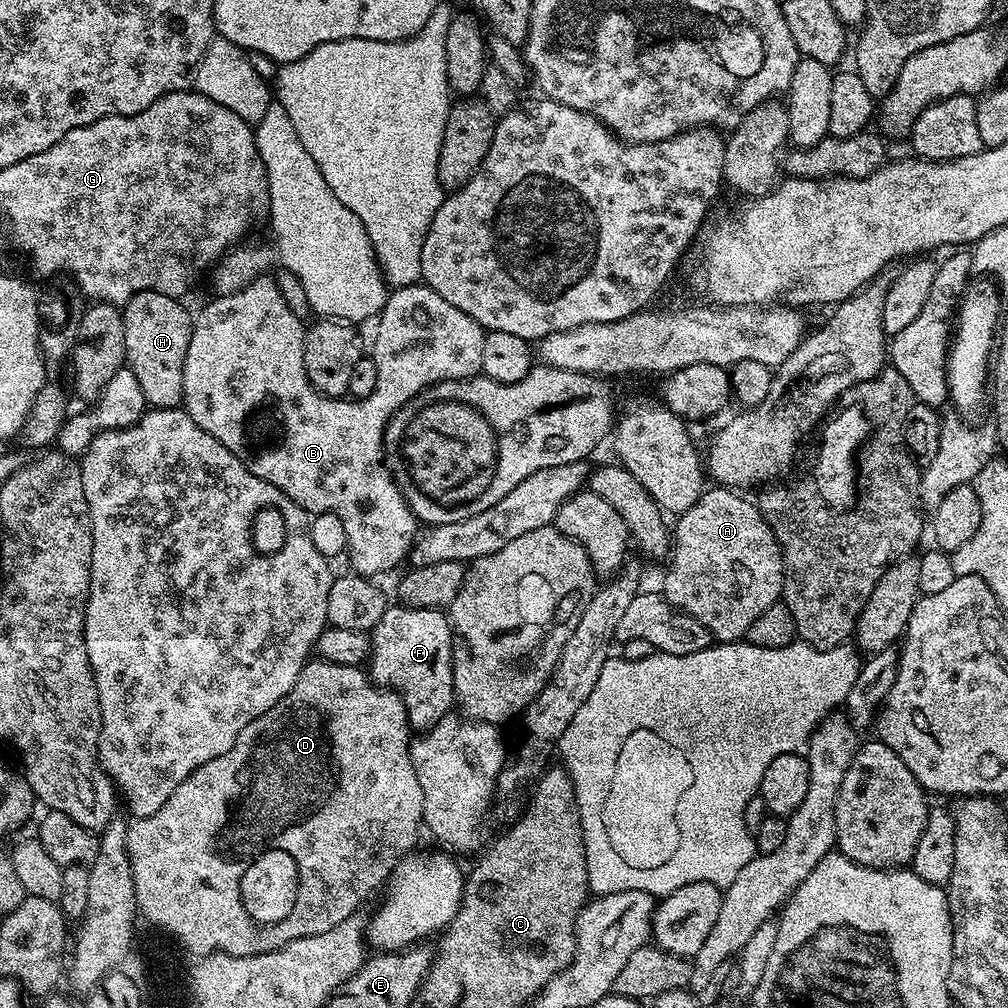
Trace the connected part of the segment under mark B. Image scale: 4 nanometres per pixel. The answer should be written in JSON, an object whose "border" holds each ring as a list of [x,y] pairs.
{"border":[[[268,274],[260,276],[251,284],[247,284],[240,292],[231,292],[225,296],[217,295],[216,300],[210,301],[200,313],[198,311],[195,313],[190,334],[190,346],[186,350],[186,362],[182,370],[182,390],[184,391],[182,407],[185,412],[190,414],[190,418],[194,418],[194,422],[198,426],[202,426],[202,430],[206,430],[206,434],[218,438],[218,442],[222,442],[222,446],[226,446],[226,450],[233,452],[254,475],[278,486],[278,490],[282,490],[282,494],[289,496],[298,507],[304,509],[305,513],[329,512],[331,516],[335,516],[336,522],[342,526],[344,531],[346,557],[348,556],[349,562],[352,563],[351,571],[357,576],[380,578],[383,572],[388,572],[391,568],[398,567],[403,560],[409,559],[414,548],[414,541],[417,539],[416,528],[418,529],[416,515],[408,508],[404,496],[400,493],[400,487],[396,485],[392,473],[388,471],[388,466],[384,462],[384,427],[388,425],[388,419],[395,414],[396,409],[402,407],[408,400],[414,400],[419,392],[423,392],[430,385],[443,380],[471,380],[472,377],[481,375],[482,342],[486,335],[486,329],[478,322],[474,322],[474,318],[470,318],[470,314],[462,314],[462,310],[458,310],[458,306],[450,306],[450,302],[446,302],[446,298],[442,298],[442,294],[438,294],[423,282],[407,284],[405,288],[389,291],[388,300],[378,317],[380,325],[376,328],[376,341],[373,342],[372,349],[370,349],[372,361],[378,366],[378,386],[374,386],[374,394],[370,394],[365,400],[318,398],[316,388],[310,382],[304,365],[306,324],[303,324],[292,313],[292,308],[288,305],[283,290],[270,277],[271,275]]]}

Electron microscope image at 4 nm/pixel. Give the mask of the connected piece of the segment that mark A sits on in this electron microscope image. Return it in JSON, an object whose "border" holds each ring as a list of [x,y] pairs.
{"border":[[[723,486],[709,487],[698,498],[698,502],[694,506],[690,506],[690,510],[679,513],[675,517],[676,528],[671,533],[671,551],[666,557],[668,569],[664,572],[664,588],[662,587],[662,595],[665,600],[674,608],[679,608],[680,611],[692,616],[698,622],[702,622],[702,626],[706,626],[706,630],[717,641],[720,642],[740,642],[747,637],[748,627],[754,623],[754,618],[758,618],[758,614],[762,614],[770,606],[774,606],[782,596],[784,591],[784,559],[780,553],[778,542],[774,538],[774,534],[770,530],[770,526],[764,520],[764,515],[760,513],[759,508],[751,499],[743,500],[739,491]]]}

